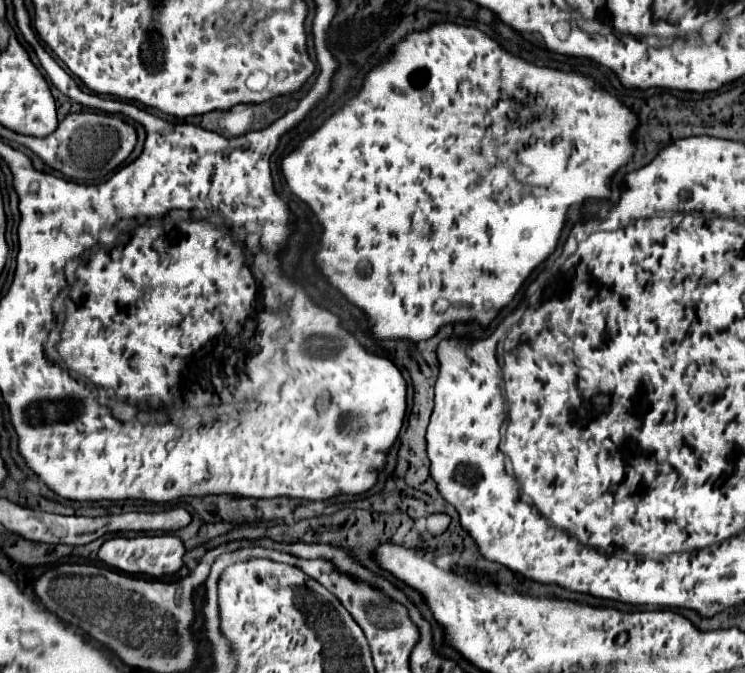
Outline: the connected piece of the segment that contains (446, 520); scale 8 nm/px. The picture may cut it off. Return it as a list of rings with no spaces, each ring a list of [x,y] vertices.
[[[433,513],[427,517],[427,531],[431,535],[439,535],[443,533],[451,523],[451,517],[447,513]]]

